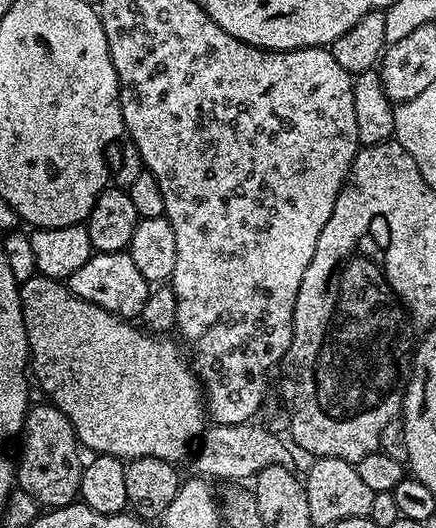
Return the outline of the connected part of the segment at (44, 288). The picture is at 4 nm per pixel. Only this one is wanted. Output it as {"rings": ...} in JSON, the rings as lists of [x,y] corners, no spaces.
{"rings":[[[35,274],[28,281],[24,281],[18,289],[22,316],[24,317],[24,329],[30,346],[29,370],[32,372],[32,379],[42,386],[42,391],[47,400],[53,406],[58,407],[68,417],[68,421],[74,427],[78,435],[78,442],[83,448],[86,447],[90,453],[99,455],[114,455],[116,458],[129,461],[140,457],[160,457],[164,461],[177,464],[186,454],[191,454],[192,448],[199,442],[203,432],[208,427],[208,412],[204,406],[204,388],[184,350],[181,342],[173,343],[170,337],[162,333],[151,333],[141,326],[133,327],[135,324],[128,319],[121,319],[119,315],[108,313],[108,309],[100,309],[100,305],[92,305],[92,301],[84,301],[76,297],[76,293],[70,291],[65,282],[50,279],[47,275]]]}

